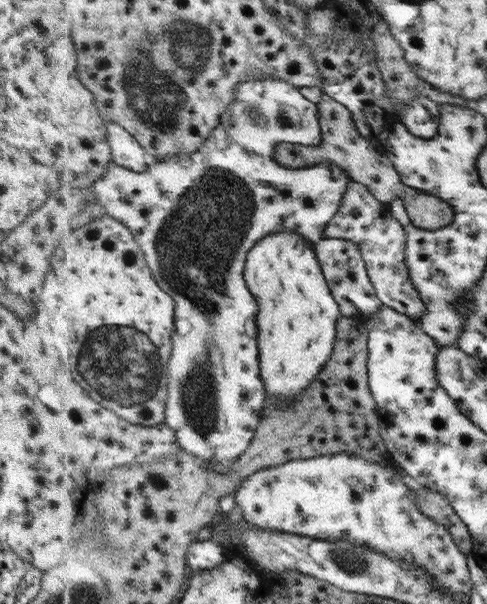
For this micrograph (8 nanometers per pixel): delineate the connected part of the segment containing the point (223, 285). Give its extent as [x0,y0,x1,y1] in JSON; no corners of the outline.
[94,75,383,465]

